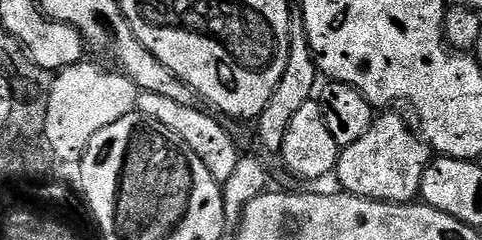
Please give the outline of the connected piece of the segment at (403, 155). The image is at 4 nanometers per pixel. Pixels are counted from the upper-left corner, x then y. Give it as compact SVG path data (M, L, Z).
M391 110L380 115L360 140L340 151L337 177L339 176L340 182L343 183L340 184L342 191L350 192L352 196L364 196L370 200L384 200L390 204L410 204L419 196L423 172L431 163L433 152L427 141L417 135L416 129L412 125L411 129L395 112L398 111Z

